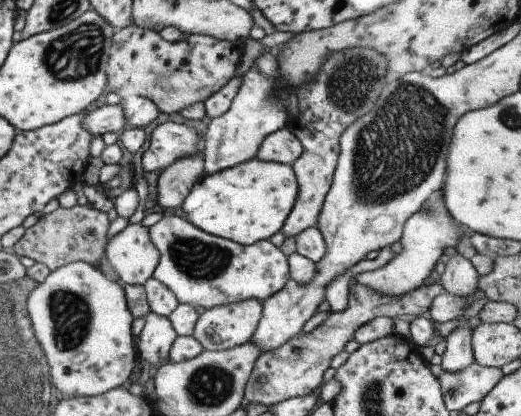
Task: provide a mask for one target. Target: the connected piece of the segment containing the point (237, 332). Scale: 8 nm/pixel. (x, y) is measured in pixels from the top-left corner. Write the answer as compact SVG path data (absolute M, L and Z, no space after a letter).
M257 299L211 307L198 316L192 336L207 351L249 342L261 317L261 310L262 303Z

